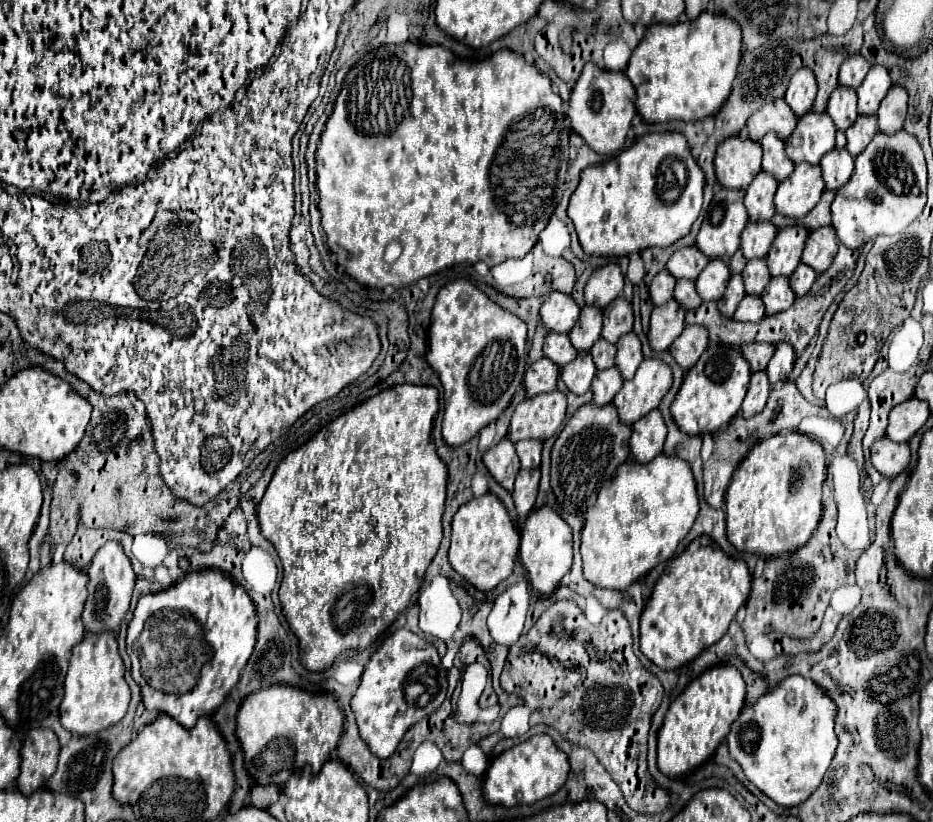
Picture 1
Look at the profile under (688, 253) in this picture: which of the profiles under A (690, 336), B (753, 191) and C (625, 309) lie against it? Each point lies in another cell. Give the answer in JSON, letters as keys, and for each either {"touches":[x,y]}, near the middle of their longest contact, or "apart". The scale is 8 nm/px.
{"A":"apart","B":"apart","C":"apart"}

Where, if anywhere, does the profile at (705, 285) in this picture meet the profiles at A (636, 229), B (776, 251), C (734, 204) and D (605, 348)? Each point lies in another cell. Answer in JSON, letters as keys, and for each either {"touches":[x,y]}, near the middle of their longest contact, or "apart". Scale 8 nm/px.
{"A":"apart","B":"apart","C":{"touches":[719,258]},"D":"apart"}

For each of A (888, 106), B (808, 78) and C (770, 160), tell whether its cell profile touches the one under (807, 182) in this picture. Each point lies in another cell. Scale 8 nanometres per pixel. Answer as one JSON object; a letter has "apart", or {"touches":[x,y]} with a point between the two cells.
{"A":"apart","B":"apart","C":{"touches":[789,175]}}

